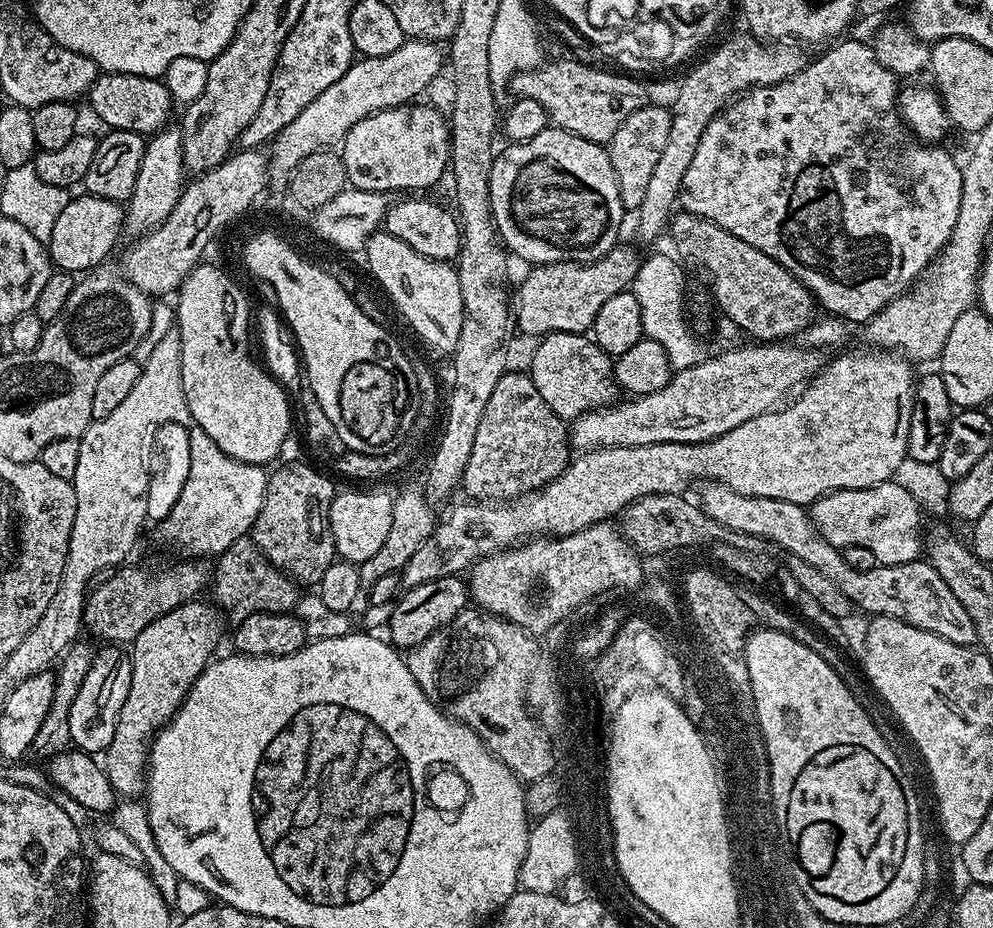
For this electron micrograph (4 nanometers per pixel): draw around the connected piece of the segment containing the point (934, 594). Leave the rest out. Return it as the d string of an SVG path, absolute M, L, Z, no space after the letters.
M708 482L698 497L698 503L704 513L728 528L731 532L741 532L757 536L769 545L777 544L788 556L802 558L802 562L810 562L814 570L826 574L846 598L852 600L857 609L868 612L869 617L885 616L898 618L910 626L918 626L918 630L930 630L930 634L938 634L938 638L946 638L955 644L977 643L974 622L970 622L970 614L966 614L962 602L954 598L950 586L942 582L938 570L928 564L927 559L917 558L905 564L882 564L877 567L858 572L844 560L841 549L830 546L826 538L816 531L809 513L801 505L794 502L782 502L774 498L747 496L730 490L730 486Z

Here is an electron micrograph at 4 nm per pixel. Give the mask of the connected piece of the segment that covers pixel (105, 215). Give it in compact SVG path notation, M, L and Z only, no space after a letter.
M81 194L80 197L69 199L68 205L58 214L57 222L54 223L53 233L46 243L49 256L52 257L53 265L59 271L70 272L73 274L84 274L89 270L95 269L112 252L112 247L116 244L116 239L120 236L120 228L125 227L126 212L123 207L115 200L107 200L101 196L90 196Z

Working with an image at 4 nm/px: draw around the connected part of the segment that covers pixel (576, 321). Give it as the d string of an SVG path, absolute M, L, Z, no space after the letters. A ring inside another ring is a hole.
M617 246L600 260L533 267L529 271L532 273L521 282L520 289L514 292L515 323L517 320L522 331L536 337L550 332L587 333L603 304L631 285L640 261L641 257L636 256L634 249Z

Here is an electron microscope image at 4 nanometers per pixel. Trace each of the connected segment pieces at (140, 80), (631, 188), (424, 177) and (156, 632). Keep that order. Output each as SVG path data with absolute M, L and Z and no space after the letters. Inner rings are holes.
M105 72L97 75L86 93L86 101L92 112L117 132L131 132L140 138L148 138L169 127L174 109L170 90L166 90L163 79L154 76L135 76L125 72Z
M645 103L625 118L618 130L614 131L612 140L606 144L610 166L614 166L614 178L618 182L618 194L625 210L635 210L642 206L652 171L666 146L671 121L672 113L665 105L663 108L660 104Z
M427 103L384 108L371 113L346 134L342 143L348 184L363 192L406 194L410 188L428 188L445 179L450 168L450 124L441 109Z
M203 599L189 600L187 604L179 604L174 610L154 618L136 640L131 641L132 677L130 690L126 694L126 702L122 702L122 710L118 714L116 733L110 742L108 751L103 753L102 767L108 773L113 793L124 798L136 798L145 791L146 773L150 763L150 749L157 732L169 724L176 711L184 705L192 684L200 677L200 673L208 667L212 650L218 640L217 624L222 620L221 613L211 603L203 604Z

